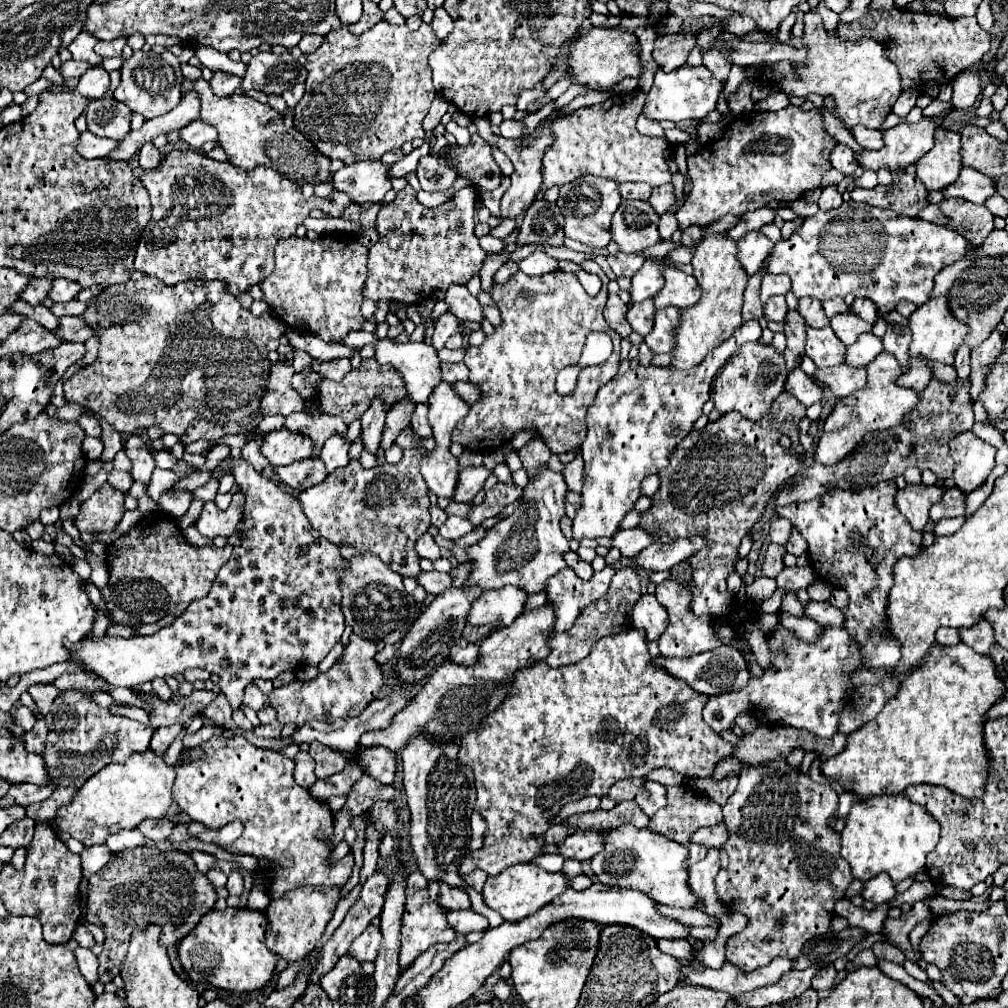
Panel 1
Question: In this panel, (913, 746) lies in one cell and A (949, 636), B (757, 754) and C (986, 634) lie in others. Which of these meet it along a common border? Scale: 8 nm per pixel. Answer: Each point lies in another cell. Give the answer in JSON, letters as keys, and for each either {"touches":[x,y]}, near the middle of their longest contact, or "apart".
{"A":{"touches":[946,645]},"B":{"touches":[840,751]},"C":{"touches":[972,648]}}

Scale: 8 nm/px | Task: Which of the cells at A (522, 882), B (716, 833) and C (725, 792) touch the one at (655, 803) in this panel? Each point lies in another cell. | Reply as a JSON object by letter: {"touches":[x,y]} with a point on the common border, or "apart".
{"A":"apart","B":"apart","C":"apart"}

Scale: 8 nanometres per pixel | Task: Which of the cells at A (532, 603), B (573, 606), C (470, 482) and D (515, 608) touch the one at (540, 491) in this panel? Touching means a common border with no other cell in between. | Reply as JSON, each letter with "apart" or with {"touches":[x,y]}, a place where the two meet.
{"A":{"touches":[535,592]},"B":{"touches":[552,576]},"C":"apart","D":{"touches":[505,586]}}

